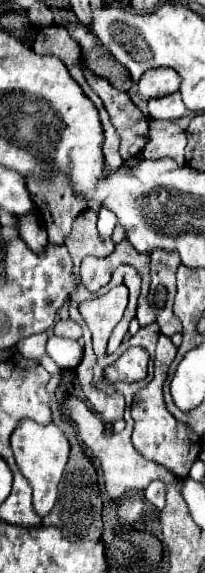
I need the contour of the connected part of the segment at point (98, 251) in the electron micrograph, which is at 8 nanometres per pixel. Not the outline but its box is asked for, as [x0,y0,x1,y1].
[64,211,114,273]

